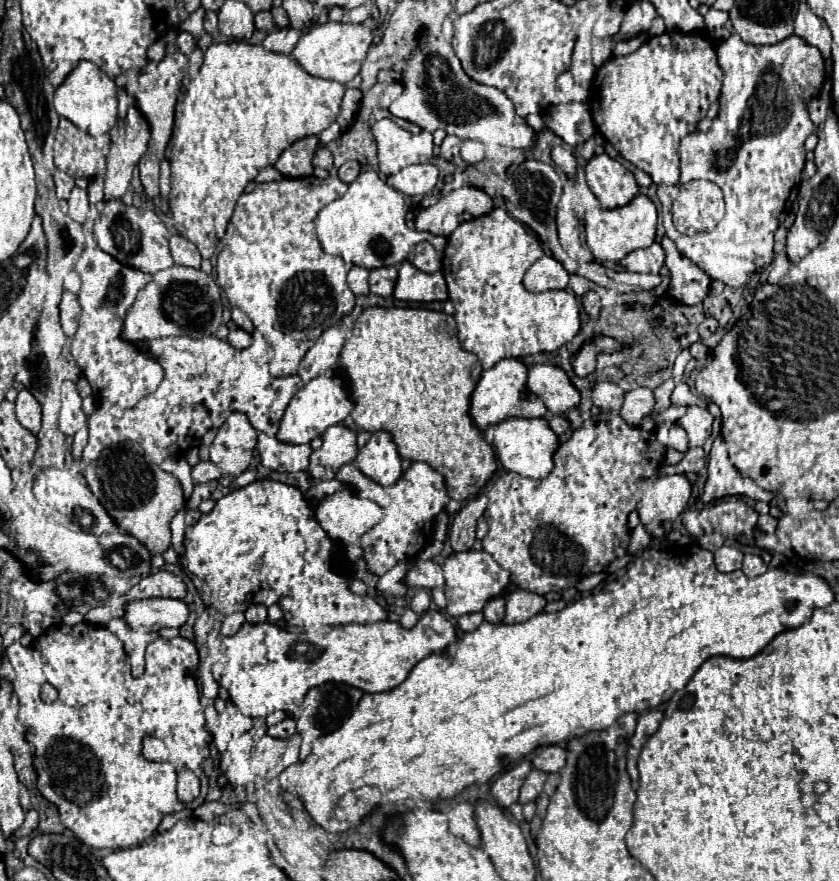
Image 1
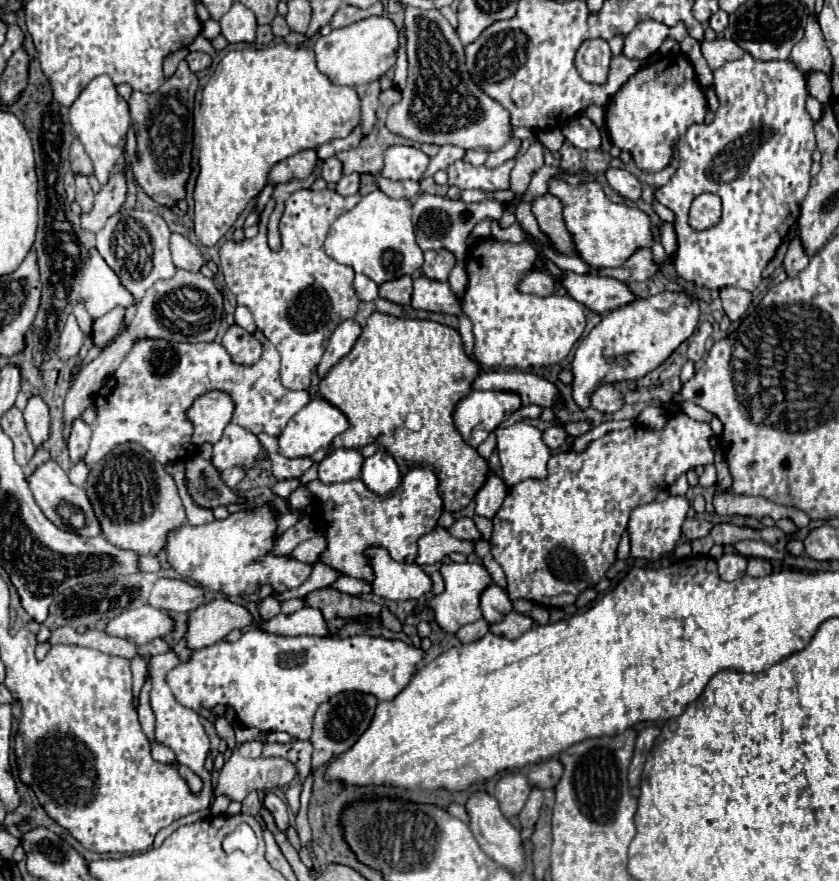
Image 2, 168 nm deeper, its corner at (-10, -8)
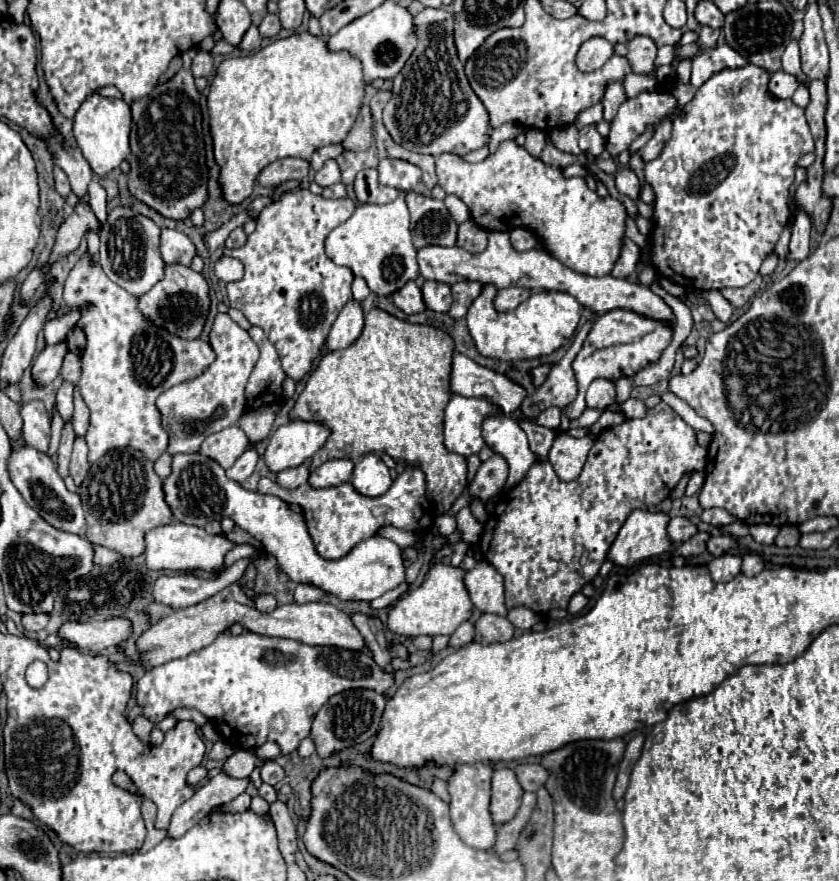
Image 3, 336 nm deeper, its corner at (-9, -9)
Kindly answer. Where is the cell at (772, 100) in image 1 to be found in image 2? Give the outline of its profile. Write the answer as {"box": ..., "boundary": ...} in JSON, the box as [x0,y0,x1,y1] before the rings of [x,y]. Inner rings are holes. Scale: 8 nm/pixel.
{"box":[655,52,817,292],"boundary":[[[745,52],[741,56],[741,60],[733,60],[729,64],[723,64],[721,68],[717,68],[713,72],[713,84],[715,84],[715,92],[717,92],[717,98],[719,98],[719,110],[715,112],[715,120],[705,126],[705,124],[693,124],[689,126],[687,134],[681,138],[679,142],[679,170],[673,174],[673,178],[657,188],[655,192],[655,198],[657,202],[661,202],[663,206],[667,206],[669,210],[675,212],[675,232],[677,232],[677,252],[673,256],[675,260],[675,268],[677,272],[689,280],[689,282],[695,282],[697,286],[705,286],[705,288],[715,288],[715,290],[721,290],[721,288],[741,288],[741,290],[747,290],[747,292],[753,292],[763,276],[761,272],[765,270],[765,266],[769,264],[769,260],[773,260],[779,244],[783,242],[783,238],[787,236],[789,228],[793,224],[797,224],[797,218],[799,218],[799,210],[801,210],[801,200],[807,196],[809,192],[809,182],[811,182],[811,154],[813,150],[817,150],[817,144],[815,144],[815,136],[813,136],[813,120],[805,108],[805,100],[809,96],[807,92],[807,84],[805,84],[805,76],[807,72],[797,68],[789,58],[787,60],[755,60],[753,56],[749,56],[749,52]],[[701,192],[713,192],[713,194],[719,194],[721,200],[723,200],[723,216],[721,216],[721,222],[715,226],[715,228],[709,228],[709,230],[703,230],[703,232],[697,232],[693,230],[689,224],[687,224],[687,212],[689,212],[689,206],[693,202],[693,198]]]}

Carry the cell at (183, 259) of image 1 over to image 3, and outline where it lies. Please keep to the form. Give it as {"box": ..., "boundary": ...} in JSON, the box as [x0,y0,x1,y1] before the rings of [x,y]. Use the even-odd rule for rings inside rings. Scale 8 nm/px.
{"box":[160,229,196,267],"boundary":[[[162,229],[160,253],[166,263],[180,263],[180,265],[190,267],[190,261],[196,255],[196,249],[184,233],[172,231],[172,229]]]}

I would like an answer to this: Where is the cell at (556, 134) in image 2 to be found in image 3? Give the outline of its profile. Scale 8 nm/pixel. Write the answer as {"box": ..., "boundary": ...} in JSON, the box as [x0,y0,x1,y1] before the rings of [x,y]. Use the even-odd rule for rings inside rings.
{"box":[550,125,580,155],"boundary":[[[566,125],[566,127],[558,127],[552,131],[550,135],[550,141],[560,149],[560,151],[566,151],[566,153],[574,153],[574,155],[580,155],[580,147],[578,147],[578,129],[574,125]]]}

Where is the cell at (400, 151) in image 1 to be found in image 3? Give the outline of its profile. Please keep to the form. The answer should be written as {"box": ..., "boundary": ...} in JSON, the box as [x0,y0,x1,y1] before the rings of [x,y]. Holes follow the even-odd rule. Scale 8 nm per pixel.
{"box":[378,159,422,191],"boundary":[[[382,159],[378,165],[378,175],[382,185],[394,187],[398,191],[408,191],[420,181],[422,171],[402,159]]]}

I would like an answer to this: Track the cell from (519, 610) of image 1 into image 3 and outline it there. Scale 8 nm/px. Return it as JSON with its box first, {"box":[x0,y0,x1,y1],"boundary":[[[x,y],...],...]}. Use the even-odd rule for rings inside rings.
{"box":[474,615,514,645],"boundary":[[[480,615],[474,623],[474,641],[480,645],[490,645],[496,641],[510,641],[514,635],[514,627],[506,617],[500,615]]]}

